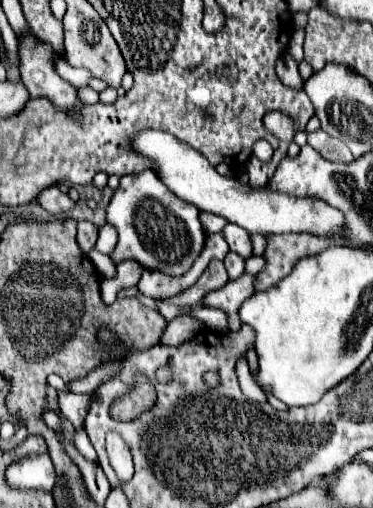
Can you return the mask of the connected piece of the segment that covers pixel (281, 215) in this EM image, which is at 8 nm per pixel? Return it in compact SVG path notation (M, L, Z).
M142 131L134 137L136 151L156 161L158 177L182 201L196 205L200 211L222 215L230 223L244 227L248 233L280 235L280 233L308 233L316 237L336 239L344 233L344 215L316 197L292 197L288 193L272 191L268 187L250 187L232 177L222 177L208 161L186 143L174 139L164 131Z

